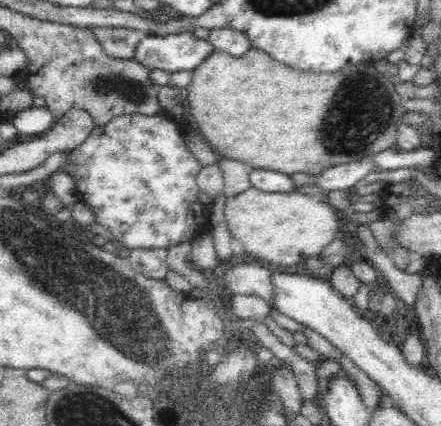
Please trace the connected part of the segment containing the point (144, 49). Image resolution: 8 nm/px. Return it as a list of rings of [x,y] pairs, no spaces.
[[[192,32],[165,36],[145,35],[134,51],[134,59],[150,70],[193,71],[213,52],[212,44],[206,39],[196,39]]]

